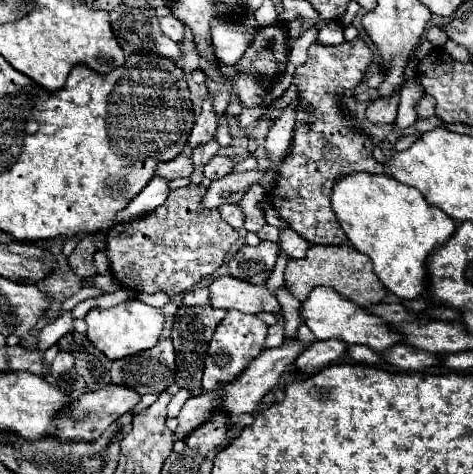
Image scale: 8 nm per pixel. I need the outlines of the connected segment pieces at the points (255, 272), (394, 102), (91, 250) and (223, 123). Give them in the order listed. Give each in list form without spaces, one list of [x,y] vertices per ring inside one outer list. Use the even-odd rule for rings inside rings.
[[[261,242],[259,246],[241,246],[229,260],[229,274],[253,284],[265,284],[273,272],[279,246],[275,242]]]
[[[393,94],[391,98],[377,98],[367,106],[365,118],[377,126],[393,124],[397,118],[397,106],[399,106],[399,94]]]
[[[83,236],[79,240],[79,244],[75,246],[73,254],[69,256],[69,268],[79,276],[79,278],[85,278],[85,276],[95,276],[97,274],[97,268],[95,268],[95,262],[93,262],[93,254],[97,252],[97,246],[93,242],[93,236]]]
[[[223,112],[219,118],[219,128],[217,128],[215,138],[221,146],[227,146],[231,142],[231,134],[229,134],[229,126],[227,126],[227,112]]]

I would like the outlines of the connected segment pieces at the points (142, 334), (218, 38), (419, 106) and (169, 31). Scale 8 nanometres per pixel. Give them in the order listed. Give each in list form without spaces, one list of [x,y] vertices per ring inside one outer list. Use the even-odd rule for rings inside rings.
[[[133,298],[133,300],[127,300],[127,302],[119,304],[119,306],[113,306],[109,310],[93,308],[85,316],[85,322],[87,322],[85,336],[89,338],[89,342],[93,342],[93,346],[99,348],[107,358],[121,360],[125,356],[133,356],[137,352],[153,348],[161,338],[165,316],[163,316],[161,308],[147,306],[141,300]]]
[[[249,8],[243,12],[241,22],[213,20],[211,22],[211,46],[213,46],[217,60],[225,66],[235,66],[245,54],[245,50],[249,48],[249,42],[257,28],[259,24],[253,18],[253,12]]]
[[[427,94],[415,104],[415,112],[417,112],[417,116],[419,118],[431,118],[431,116],[435,116],[435,102],[433,102],[433,98],[429,98]]]
[[[165,16],[159,20],[161,22],[161,30],[175,42],[181,42],[185,38],[185,26],[175,18],[175,16]]]

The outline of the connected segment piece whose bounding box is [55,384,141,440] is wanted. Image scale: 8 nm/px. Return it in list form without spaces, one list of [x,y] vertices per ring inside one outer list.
[[[109,384],[101,390],[81,394],[69,408],[65,408],[57,416],[57,436],[59,438],[85,438],[85,440],[97,440],[119,416],[127,414],[139,404],[141,396],[135,390],[129,390],[127,386]]]

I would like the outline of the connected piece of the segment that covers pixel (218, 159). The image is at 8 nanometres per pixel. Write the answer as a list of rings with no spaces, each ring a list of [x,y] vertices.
[[[213,156],[209,160],[209,164],[203,166],[203,174],[209,178],[209,180],[219,180],[223,176],[227,176],[229,172],[233,172],[235,168],[235,162],[227,156]]]

